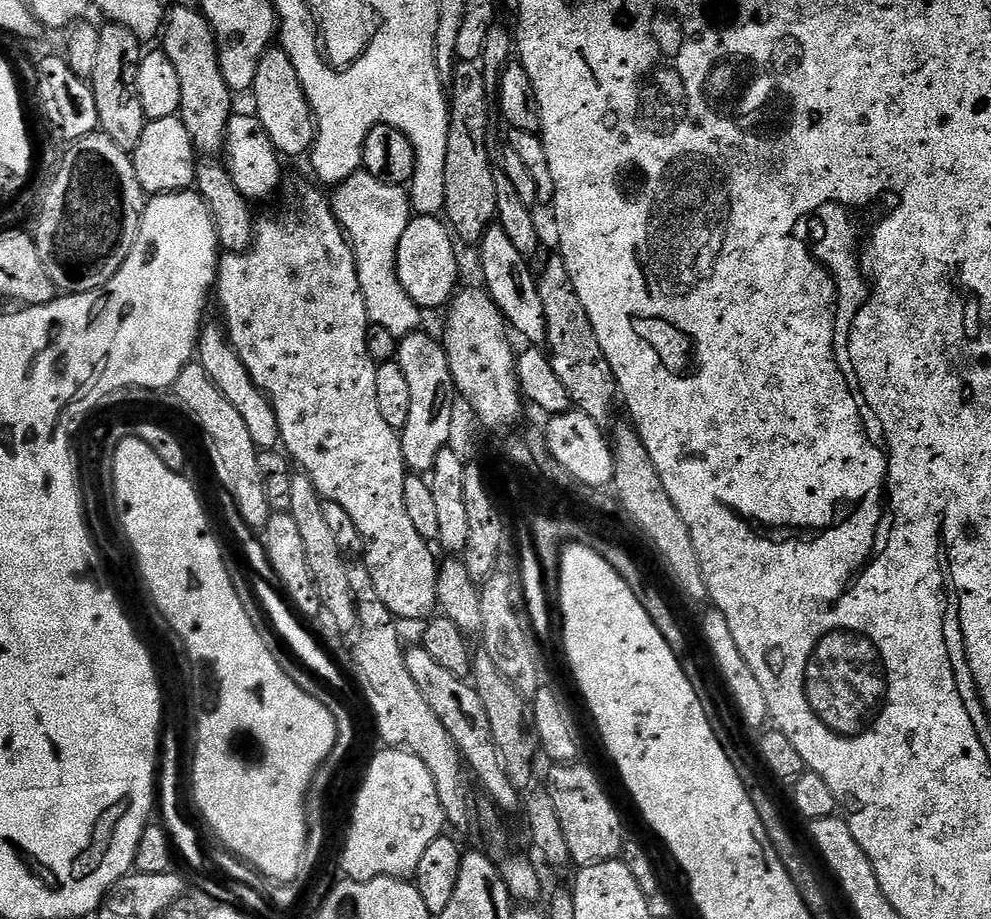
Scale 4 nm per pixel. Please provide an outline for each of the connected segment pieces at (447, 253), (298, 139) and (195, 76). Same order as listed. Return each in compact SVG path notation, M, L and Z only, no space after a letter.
M413 215L412 221L406 226L406 234L402 234L402 242L398 242L398 258L396 259L396 273L410 298L421 310L428 308L443 309L458 291L461 277L456 257L457 241L450 231L449 225L443 219L435 216Z
M274 46L265 52L259 60L251 89L258 105L257 116L281 157L311 153L312 143L316 140L316 117L312 115L302 82L298 82L294 62L290 62L283 48Z
M173 7L162 29L162 50L174 62L178 83L182 85L182 102L178 113L180 121L186 126L193 146L203 157L211 157L212 152L223 153L226 145L224 135L233 115L233 90L226 86L216 53L216 36L212 25L204 13L196 8Z

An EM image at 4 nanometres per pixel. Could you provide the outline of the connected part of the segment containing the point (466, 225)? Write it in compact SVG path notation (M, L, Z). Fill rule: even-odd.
M470 60L459 61L450 81L448 109L450 134L446 142L446 202L443 215L451 231L465 245L471 246L479 245L488 228L494 224L498 206L498 198L494 198L494 174L492 173L494 161L488 157L488 96L490 96L490 89L486 86L483 67Z

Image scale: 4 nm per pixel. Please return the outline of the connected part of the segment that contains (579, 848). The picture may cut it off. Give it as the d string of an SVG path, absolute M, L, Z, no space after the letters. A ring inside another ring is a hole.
M584 762L556 764L553 769L548 776L546 791L558 810L558 819L562 821L562 835L566 838L572 864L587 866L617 859L623 853L626 835L620 812L612 805L603 782Z

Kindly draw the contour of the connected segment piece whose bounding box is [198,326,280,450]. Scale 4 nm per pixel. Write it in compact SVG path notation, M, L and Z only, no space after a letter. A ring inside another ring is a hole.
M205 327L201 331L198 362L204 367L206 374L210 374L214 386L218 386L218 390L222 390L226 402L230 402L230 406L234 406L234 410L238 410L238 414L242 414L242 422L246 422L246 430L250 430L250 438L254 438L257 449L275 449L280 444L280 431L272 403L264 395L264 391L254 382L254 378L246 370L242 358L238 358L238 354L228 342L223 327Z

